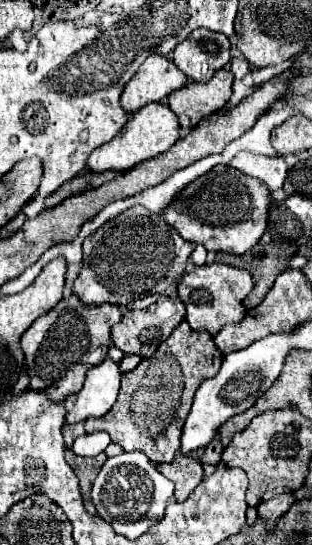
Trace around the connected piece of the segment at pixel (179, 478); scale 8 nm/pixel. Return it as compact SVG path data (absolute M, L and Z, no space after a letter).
M176 455L172 463L158 463L156 469L176 485L176 493L174 493L176 501L188 499L188 495L198 487L198 483L204 477L202 463L186 455Z

